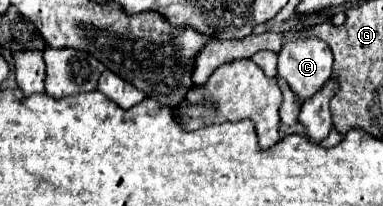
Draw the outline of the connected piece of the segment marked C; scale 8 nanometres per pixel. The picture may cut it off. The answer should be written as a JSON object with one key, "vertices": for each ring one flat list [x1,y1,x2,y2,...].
{"vertices":[[286,31,286,33,288,33,288,41,284,43,278,55,278,75,288,81,298,103,304,103,328,83,332,75,332,51,322,39,298,37,300,31]]}

